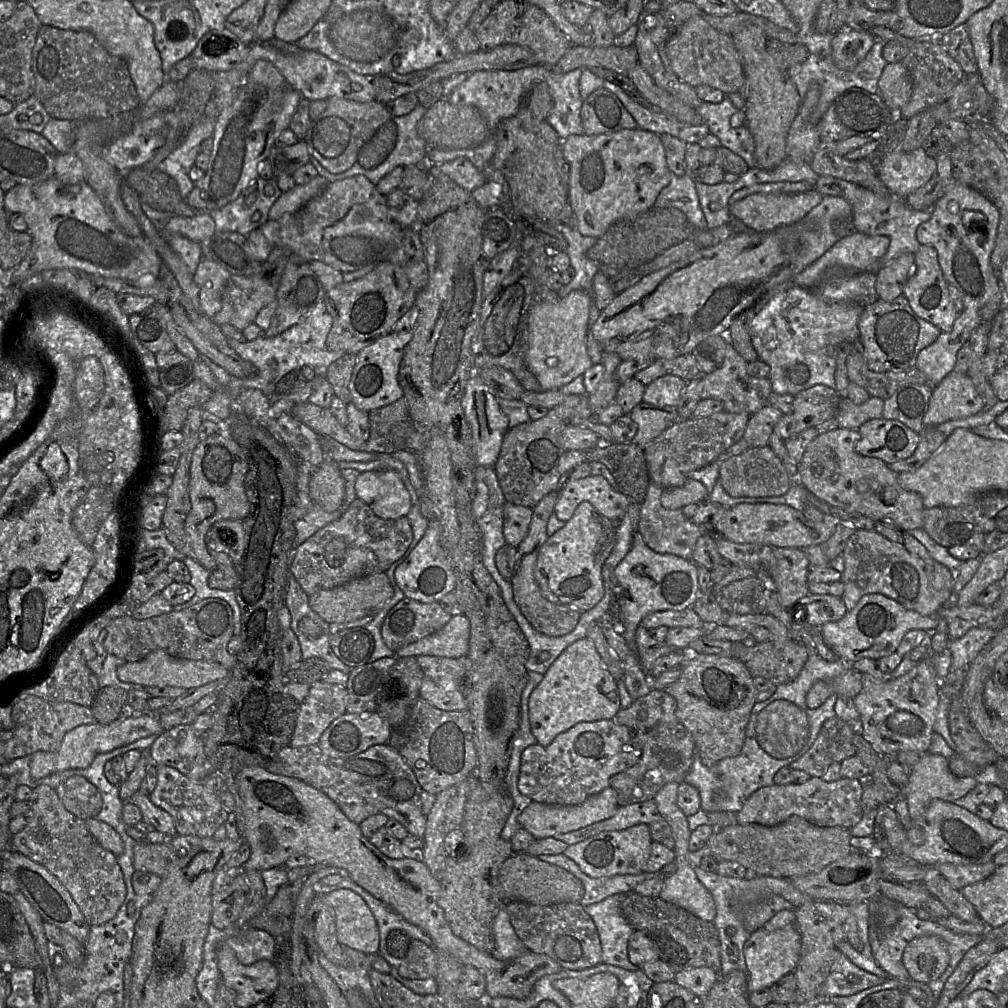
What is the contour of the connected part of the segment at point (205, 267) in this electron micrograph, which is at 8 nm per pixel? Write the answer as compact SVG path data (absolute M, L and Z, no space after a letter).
M201 259L193 280L199 287L200 312L205 316L212 318L221 310L222 292L230 276L230 272L217 262Z

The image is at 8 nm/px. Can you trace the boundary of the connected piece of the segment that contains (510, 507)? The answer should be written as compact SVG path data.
M505 501L503 506L503 535L506 544L518 547L526 537L533 508Z

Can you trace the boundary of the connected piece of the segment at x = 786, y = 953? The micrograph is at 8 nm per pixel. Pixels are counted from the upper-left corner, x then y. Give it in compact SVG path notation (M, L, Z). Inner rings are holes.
M795 925L776 931L760 928L752 932L744 944L743 956L746 964L747 989L749 994L771 988L782 977L793 973L800 959L800 935Z

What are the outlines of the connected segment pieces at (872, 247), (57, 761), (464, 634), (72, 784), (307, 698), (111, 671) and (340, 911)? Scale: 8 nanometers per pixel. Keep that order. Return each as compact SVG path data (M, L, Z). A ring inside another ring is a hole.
M854 231L838 240L822 256L793 276L793 284L815 288L824 278L827 269L839 265L852 270L874 271L880 268L890 239L884 235L869 235Z
M151 713L136 714L127 719L118 719L110 724L99 723L79 726L69 731L63 738L57 751L38 751L31 755L30 772L38 780L51 774L69 769L84 769L90 766L98 754L108 753L116 748L127 746L141 738L159 736L164 732L158 715Z
M463 615L452 616L438 631L410 643L396 651L397 658L429 655L457 658L469 650L470 623Z
M83 776L69 777L56 791L64 807L82 820L95 818L102 810L99 790Z
M323 681L312 683L287 683L288 693L299 704L299 715L296 728L290 743L291 747L318 744L323 733L329 726L346 712L347 689Z
M103 629L93 642L96 649L96 657L86 664L97 676L100 688L112 686L129 692L135 689L137 684L122 682L117 677L118 667L124 665L127 661L106 652L103 647L106 635L106 629Z
M348 889L321 895L335 915L339 944L367 955L379 952L379 931L375 918L360 896Z

